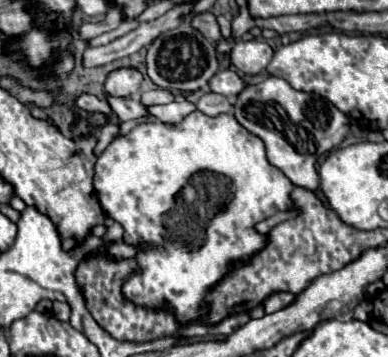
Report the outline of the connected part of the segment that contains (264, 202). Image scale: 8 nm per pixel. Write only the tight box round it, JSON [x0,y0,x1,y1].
[93,111,293,327]

